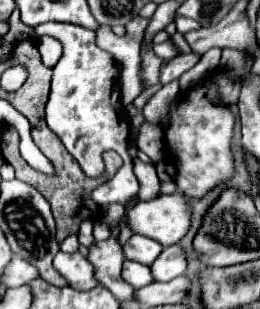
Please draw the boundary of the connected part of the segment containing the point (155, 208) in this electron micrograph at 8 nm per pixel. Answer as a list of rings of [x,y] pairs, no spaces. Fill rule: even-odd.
[[[180,193],[138,201],[126,211],[126,225],[134,235],[146,235],[168,247],[178,243],[188,231],[190,205]]]

